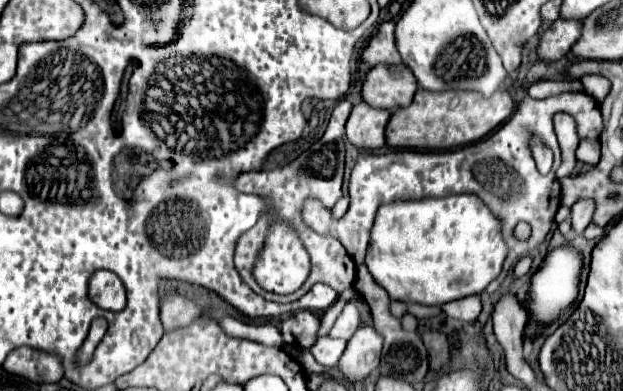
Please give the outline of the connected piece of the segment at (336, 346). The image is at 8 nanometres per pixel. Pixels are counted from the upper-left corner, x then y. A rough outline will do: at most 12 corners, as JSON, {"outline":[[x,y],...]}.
{"outline":[[319,338],[311,354],[321,366],[337,366],[345,342]]}

